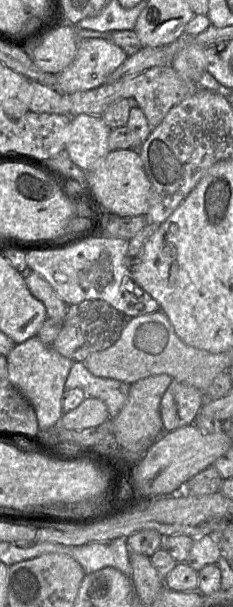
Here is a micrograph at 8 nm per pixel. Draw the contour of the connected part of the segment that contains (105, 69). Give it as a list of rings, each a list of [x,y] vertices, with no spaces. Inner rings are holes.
[[[80,39],[74,60],[56,74],[56,90],[72,94],[97,88],[127,57],[126,52],[109,39]]]

